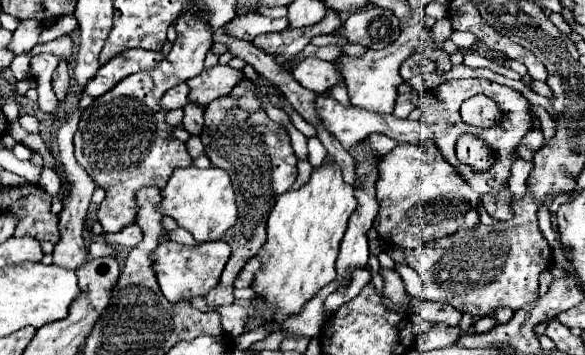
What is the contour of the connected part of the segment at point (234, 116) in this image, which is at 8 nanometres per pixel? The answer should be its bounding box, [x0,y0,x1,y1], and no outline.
[200,81,296,309]

